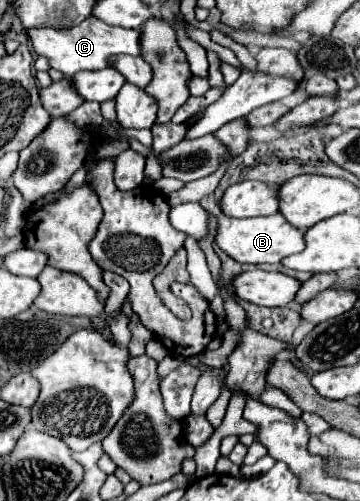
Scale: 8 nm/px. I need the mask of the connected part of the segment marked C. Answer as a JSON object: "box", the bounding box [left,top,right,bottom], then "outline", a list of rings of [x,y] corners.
{"box":[24,17,140,75],"outline":[[[94,17],[84,19],[80,25],[72,29],[52,29],[52,27],[40,27],[40,29],[24,29],[26,39],[32,43],[38,57],[46,57],[52,69],[62,71],[64,75],[74,75],[78,71],[96,71],[108,67],[108,57],[118,53],[130,53],[140,55],[140,33],[136,29],[124,29],[124,27],[110,27]]]}

